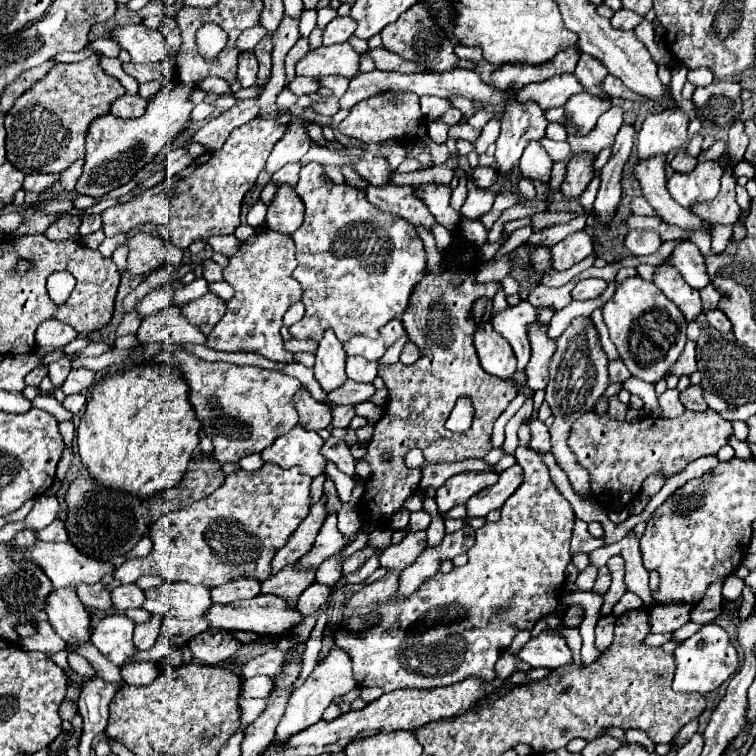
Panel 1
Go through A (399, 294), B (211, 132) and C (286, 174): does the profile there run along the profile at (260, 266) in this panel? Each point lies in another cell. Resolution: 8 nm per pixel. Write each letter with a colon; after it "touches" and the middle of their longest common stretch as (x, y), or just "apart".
A: touches (295, 268)
B: apart
C: apart

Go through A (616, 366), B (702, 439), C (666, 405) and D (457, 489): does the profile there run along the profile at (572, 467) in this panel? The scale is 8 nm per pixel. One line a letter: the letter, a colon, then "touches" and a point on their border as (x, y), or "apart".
A: touches (608, 372)
B: touches (576, 456)
C: apart
D: apart

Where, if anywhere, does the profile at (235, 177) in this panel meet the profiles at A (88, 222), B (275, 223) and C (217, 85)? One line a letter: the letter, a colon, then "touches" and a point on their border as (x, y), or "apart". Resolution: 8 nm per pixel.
A: touches (102, 221)
B: apart
C: apart

